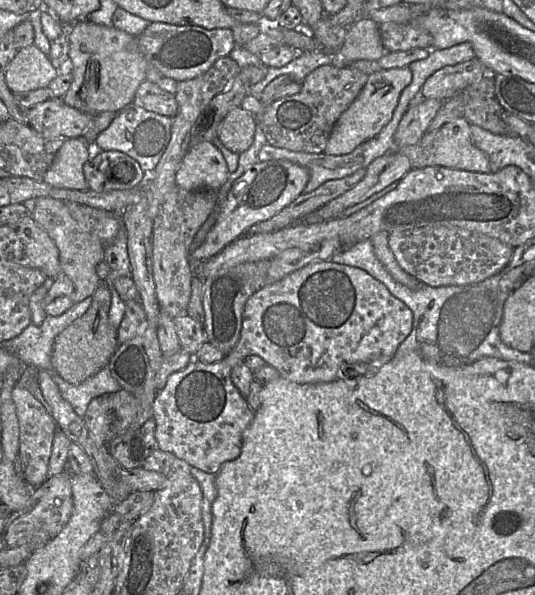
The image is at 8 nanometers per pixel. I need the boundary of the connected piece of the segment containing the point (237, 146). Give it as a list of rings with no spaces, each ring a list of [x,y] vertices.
[[[241,107],[232,109],[217,130],[217,139],[228,150],[240,154],[254,141],[255,116]]]

